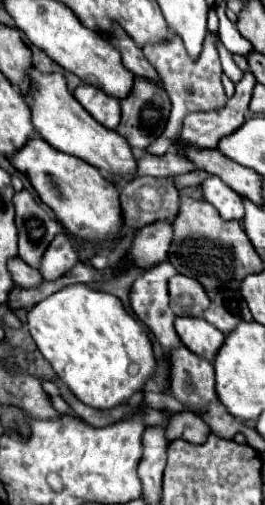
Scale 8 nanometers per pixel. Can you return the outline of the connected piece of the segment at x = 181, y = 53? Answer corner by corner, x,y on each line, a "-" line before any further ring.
208,31
204,45
202,45
202,53
198,55
198,59
192,59
184,47
184,43
180,41
180,35
172,33
170,39
154,43
154,45
144,45
142,53
144,57
150,61
150,65
156,69
170,101
172,101
172,113
168,117
168,125
164,129
164,135
160,135
160,139
156,143
152,143
148,147
148,153
154,155
164,155
164,151
170,149
170,141
180,135
180,127
186,115
194,113
194,111
216,111
222,109
224,103
228,101
224,87
222,87
222,65
220,65
220,57
218,57
218,33

